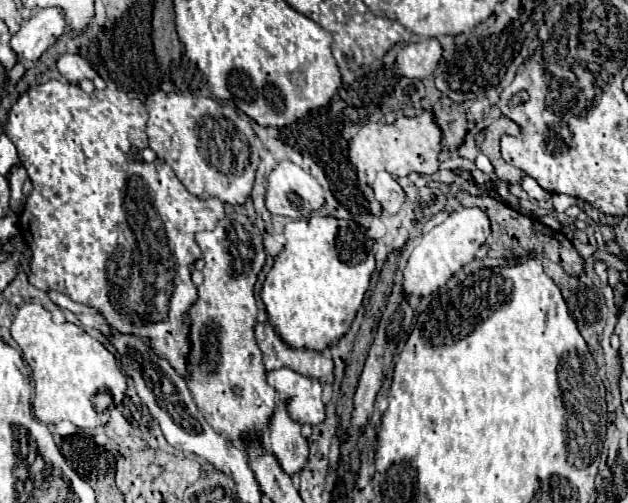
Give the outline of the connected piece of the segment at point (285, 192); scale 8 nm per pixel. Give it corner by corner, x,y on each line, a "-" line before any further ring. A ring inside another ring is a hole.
283,160
269,174
269,190
265,204
271,214
299,220
309,218
313,212
321,210
325,198
321,184
311,174
307,174
293,162

